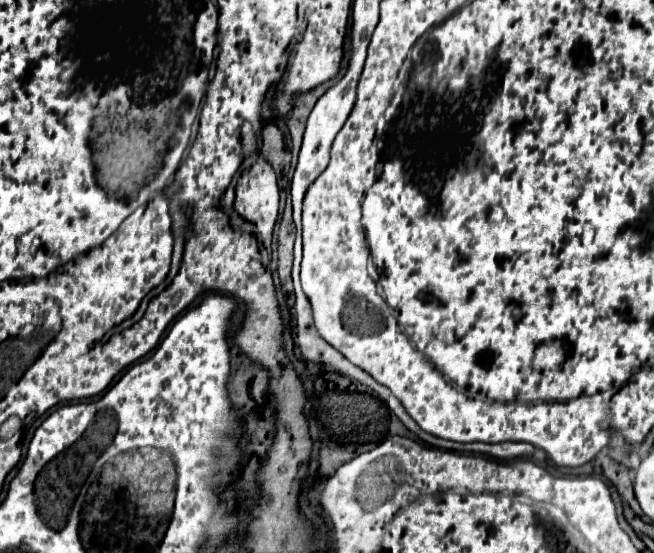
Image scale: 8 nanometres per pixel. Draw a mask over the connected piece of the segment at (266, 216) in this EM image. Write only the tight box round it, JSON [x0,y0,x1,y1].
[234,156,280,253]

